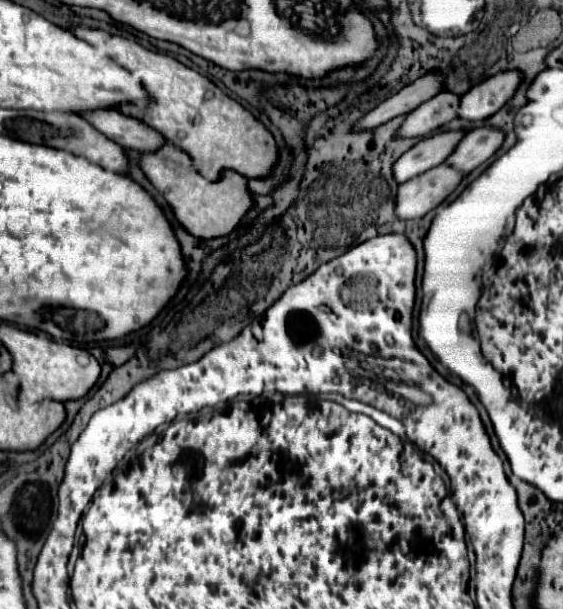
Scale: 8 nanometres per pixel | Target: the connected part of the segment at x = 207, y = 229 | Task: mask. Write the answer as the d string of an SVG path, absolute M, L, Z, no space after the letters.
M144 153L140 167L146 173L146 177L154 183L154 187L168 199L170 207L174 209L176 219L194 237L214 239L214 237L232 233L240 225L240 219L254 205L250 191L248 191L248 179L234 171L222 171L220 181L208 181L208 179L198 177L194 171L184 171L176 167L168 169L164 159L160 159L160 155L156 153Z

